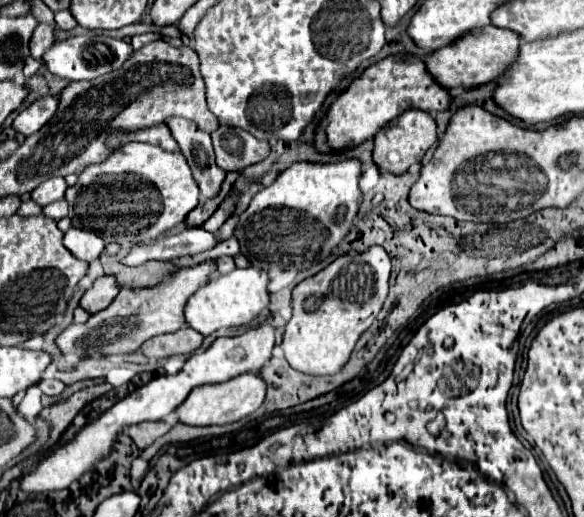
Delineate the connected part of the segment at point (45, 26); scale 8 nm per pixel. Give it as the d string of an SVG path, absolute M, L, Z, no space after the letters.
M40 23L36 29L34 29L34 35L30 39L30 53L36 61L42 59L42 55L50 49L50 45L54 43L54 25L50 23Z

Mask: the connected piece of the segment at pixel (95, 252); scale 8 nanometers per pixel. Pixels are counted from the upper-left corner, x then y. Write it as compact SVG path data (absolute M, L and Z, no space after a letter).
M70 227L64 233L62 243L68 251L74 253L74 257L78 257L82 261L88 261L88 263L94 261L104 251L104 241L96 233L76 229L76 227Z

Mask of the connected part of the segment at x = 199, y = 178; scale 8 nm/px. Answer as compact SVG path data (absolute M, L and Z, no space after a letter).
M168 117L164 123L168 125L172 137L180 145L180 151L192 169L192 175L200 187L200 197L212 199L218 195L226 171L222 171L214 161L210 135L206 131L200 131L194 121L184 117Z

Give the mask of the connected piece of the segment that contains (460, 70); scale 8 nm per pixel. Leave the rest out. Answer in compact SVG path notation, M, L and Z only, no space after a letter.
M486 25L484 29L476 29L472 33L466 33L464 37L456 39L452 45L446 45L444 49L430 53L424 59L424 65L426 65L426 71L444 89L456 89L456 87L470 89L470 87L490 83L496 77L500 77L508 69L508 65L512 65L512 61L516 59L518 45L520 45L520 37L516 37L514 31Z

